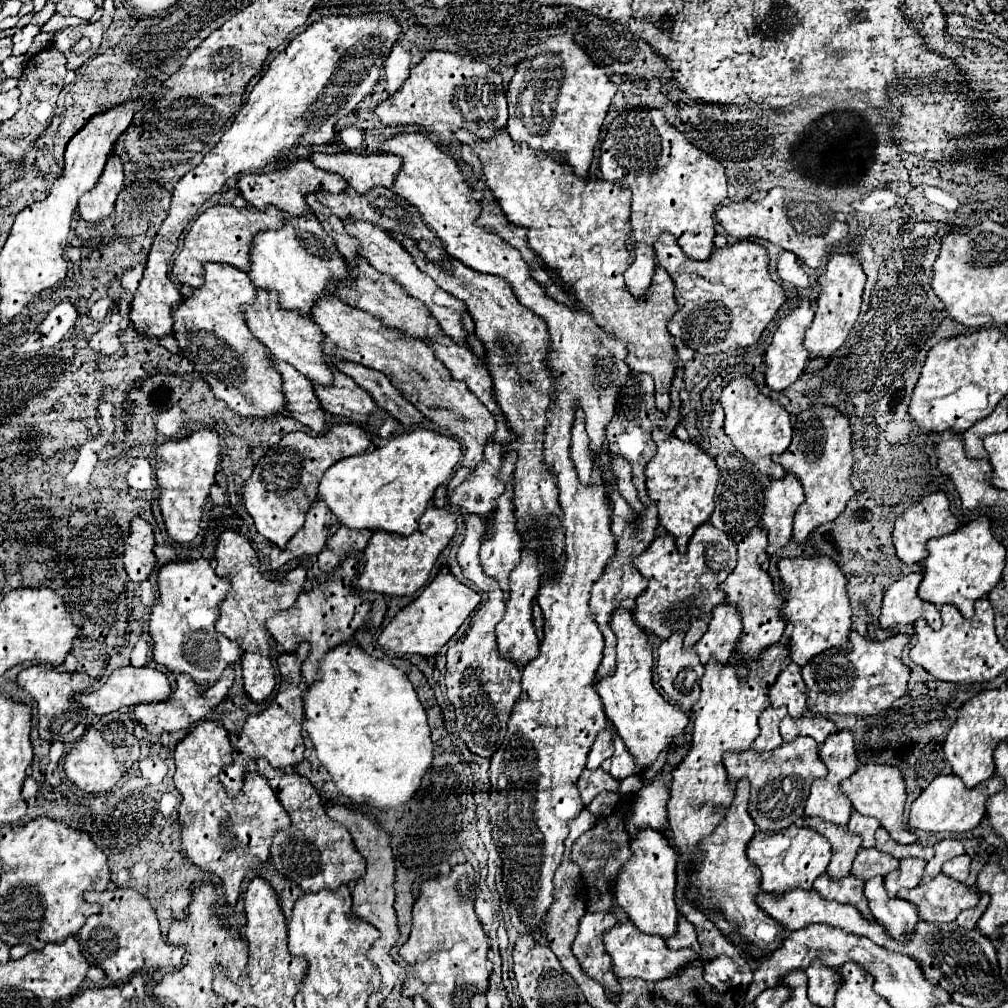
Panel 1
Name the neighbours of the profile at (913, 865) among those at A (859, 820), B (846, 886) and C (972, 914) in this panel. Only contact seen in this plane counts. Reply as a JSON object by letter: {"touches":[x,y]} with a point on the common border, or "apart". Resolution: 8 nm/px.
{"A":"apart","B":"apart","C":"apart"}

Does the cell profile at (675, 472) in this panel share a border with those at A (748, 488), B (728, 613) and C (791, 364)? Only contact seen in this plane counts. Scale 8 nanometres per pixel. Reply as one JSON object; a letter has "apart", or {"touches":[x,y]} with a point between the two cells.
{"A":{"touches":[715,488]},"B":"apart","C":"apart"}

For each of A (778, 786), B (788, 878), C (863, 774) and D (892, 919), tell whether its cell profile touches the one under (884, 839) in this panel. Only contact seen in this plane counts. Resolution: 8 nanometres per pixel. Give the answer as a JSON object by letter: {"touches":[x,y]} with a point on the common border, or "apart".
{"A":"apart","B":"apart","C":{"touches":[894,838]},"D":"apart"}

